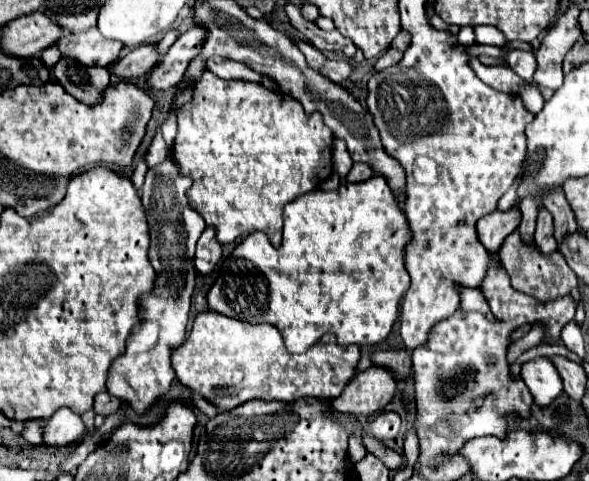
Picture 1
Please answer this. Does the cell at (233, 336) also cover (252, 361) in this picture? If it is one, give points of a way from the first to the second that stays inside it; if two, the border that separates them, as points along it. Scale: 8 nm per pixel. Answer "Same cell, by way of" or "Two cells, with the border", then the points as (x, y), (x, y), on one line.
Same cell, by way of (241, 349)

